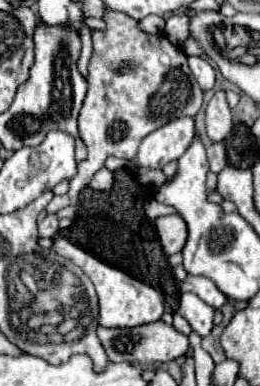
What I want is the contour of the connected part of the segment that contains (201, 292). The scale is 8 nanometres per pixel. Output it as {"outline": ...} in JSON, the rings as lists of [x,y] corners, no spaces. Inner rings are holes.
{"outline":[[[187,276],[183,282],[181,282],[181,292],[193,292],[197,294],[201,300],[205,300],[209,306],[213,308],[219,308],[227,302],[227,298],[217,290],[217,286],[209,280],[209,278],[203,278],[203,276]]]}

